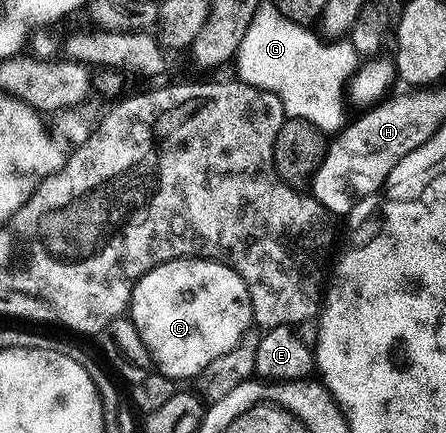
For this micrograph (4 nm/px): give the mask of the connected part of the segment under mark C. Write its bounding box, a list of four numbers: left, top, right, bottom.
[127,257,253,383]

